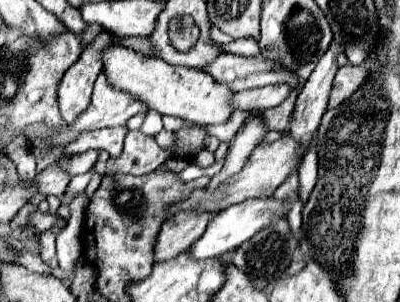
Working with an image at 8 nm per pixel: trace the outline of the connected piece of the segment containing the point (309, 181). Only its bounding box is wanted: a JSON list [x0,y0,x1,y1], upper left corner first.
[298,147,319,204]

